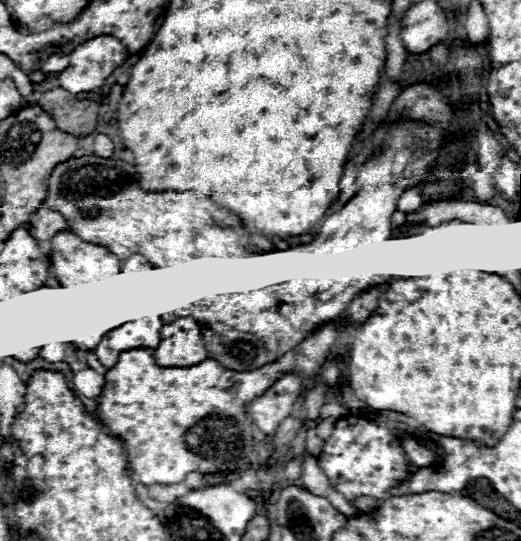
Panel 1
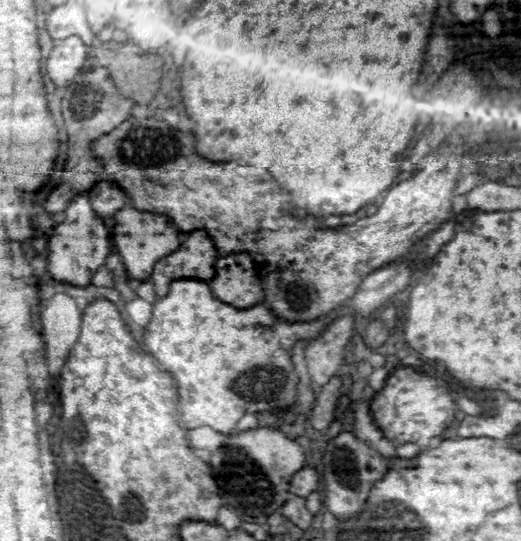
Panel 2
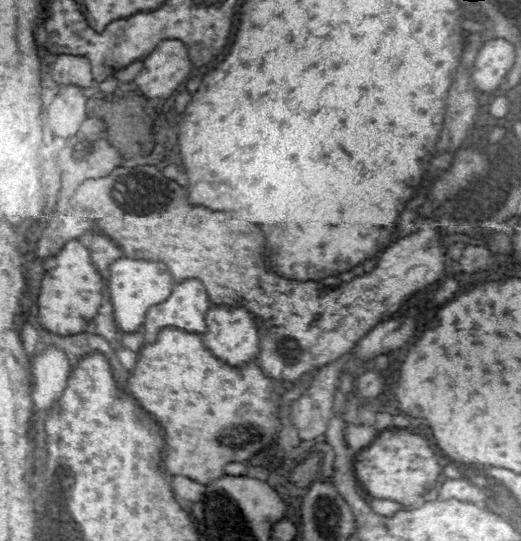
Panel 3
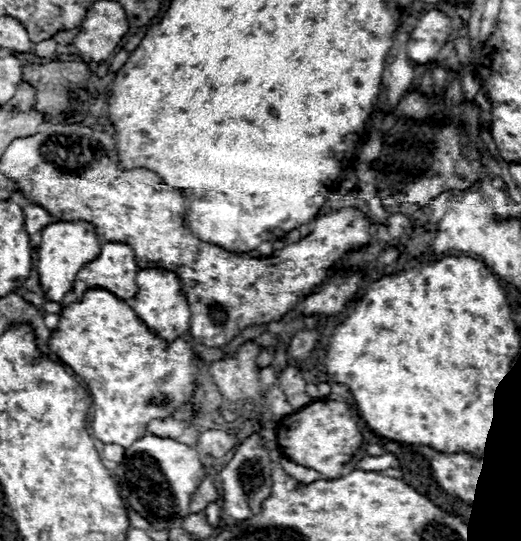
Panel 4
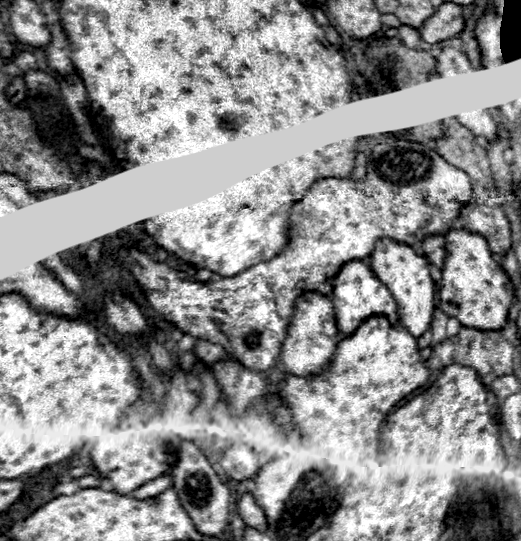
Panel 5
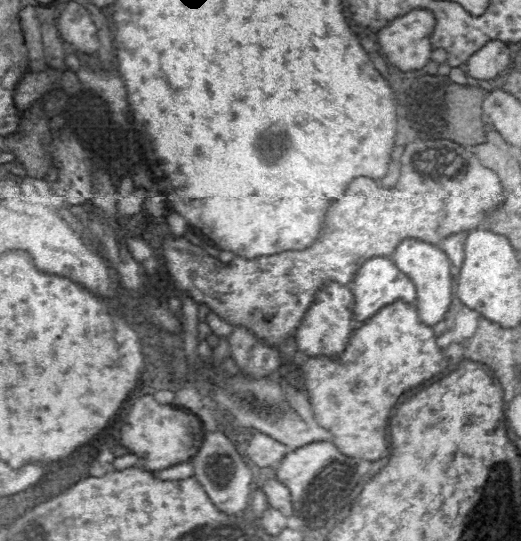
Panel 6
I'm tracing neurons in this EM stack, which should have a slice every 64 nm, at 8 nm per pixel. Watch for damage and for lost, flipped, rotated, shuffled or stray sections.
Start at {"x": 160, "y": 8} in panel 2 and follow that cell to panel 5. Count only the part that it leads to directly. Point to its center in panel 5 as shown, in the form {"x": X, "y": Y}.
{"x": 351, "y": 5}

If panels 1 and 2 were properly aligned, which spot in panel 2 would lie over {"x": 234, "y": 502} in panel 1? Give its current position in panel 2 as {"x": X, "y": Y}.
{"x": 286, "y": 454}

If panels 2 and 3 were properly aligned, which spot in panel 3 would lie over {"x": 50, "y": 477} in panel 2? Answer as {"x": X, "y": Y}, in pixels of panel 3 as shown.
{"x": 34, "y": 520}

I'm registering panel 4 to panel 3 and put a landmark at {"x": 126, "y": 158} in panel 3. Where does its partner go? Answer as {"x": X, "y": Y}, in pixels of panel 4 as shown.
{"x": 64, "y": 119}

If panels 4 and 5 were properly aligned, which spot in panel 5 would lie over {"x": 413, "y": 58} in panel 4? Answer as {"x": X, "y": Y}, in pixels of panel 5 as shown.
{"x": 39, "y": 45}

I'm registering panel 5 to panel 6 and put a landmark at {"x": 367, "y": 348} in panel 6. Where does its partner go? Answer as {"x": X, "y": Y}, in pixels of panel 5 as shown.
{"x": 358, "y": 367}

